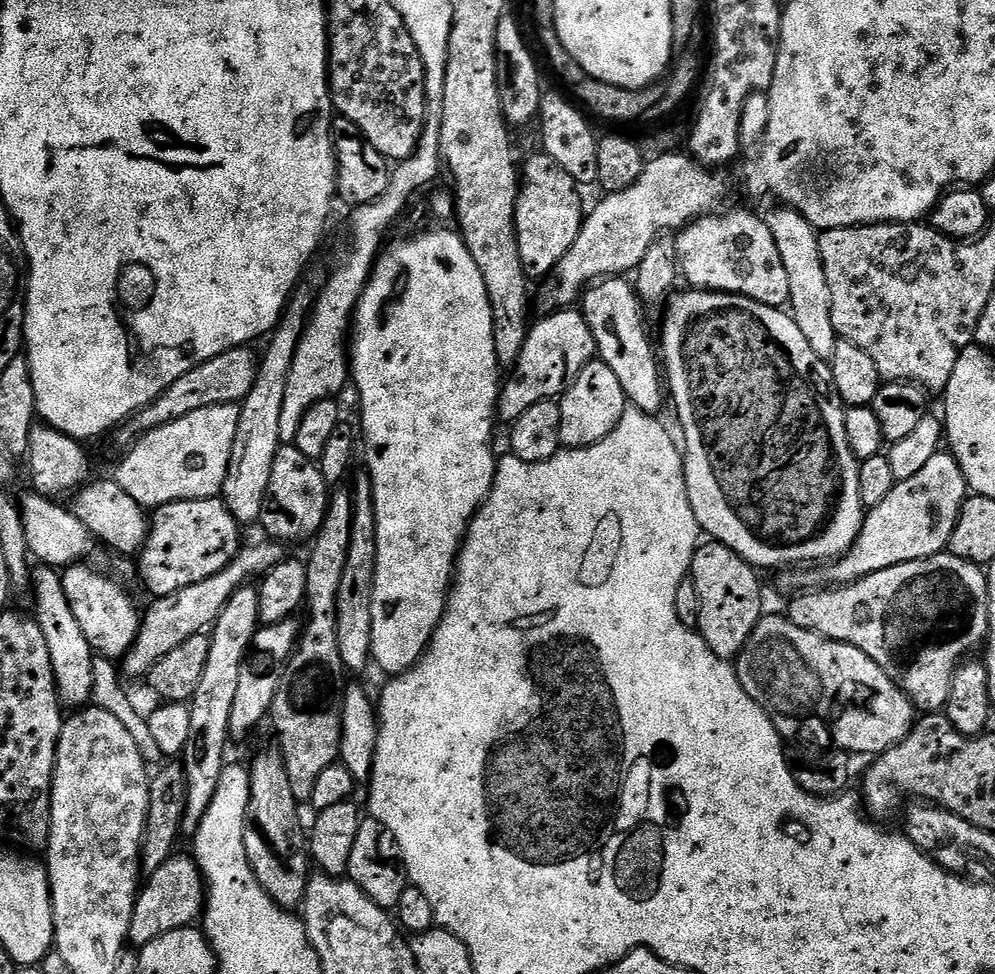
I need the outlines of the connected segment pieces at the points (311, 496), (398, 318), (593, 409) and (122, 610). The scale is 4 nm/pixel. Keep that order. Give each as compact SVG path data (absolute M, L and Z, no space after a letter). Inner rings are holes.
M285 443L278 454L274 454L274 467L270 469L270 486L262 502L259 527L264 527L276 542L311 541L326 518L329 495L330 485L326 478L322 478L319 463L306 458L306 454L302 454L295 443Z
M440 228L440 229L438 229L438 230L437 230L437 232L420 232L420 233L418 233L418 234L417 234L417 236L412 236L412 237L410 237L410 238L409 238L409 240L396 240L396 241L394 241L394 242L393 242L393 244L392 244L392 245L390 245L390 244L391 244L391 243L389 243L389 244L388 244L388 245L387 245L387 247L385 247L385 248L384 248L384 249L383 249L383 251L381 251L381 253L380 253L380 255L379 255L379 256L377 256L377 257L376 257L376 262L375 262L375 264L373 264L373 265L372 265L372 275L371 275L371 276L369 276L369 278L368 278L368 284L367 284L367 285L366 285L366 286L365 286L365 287L364 287L364 292L363 292L363 293L362 293L362 294L361 294L361 295L360 295L360 300L359 300L359 302L358 302L358 303L357 303L357 304L356 304L356 311L355 311L355 313L354 313L354 331L353 331L353 332L352 332L352 333L351 333L351 336L350 336L350 376L351 376L351 379L352 379L352 380L353 380L353 381L354 381L354 384L355 384L355 380L356 380L356 388L357 388L357 390L358 390L358 391L360 391L360 424L361 424L361 426L362 426L362 427L364 427L364 440L363 440L363 436L362 436L362 456L363 456L363 452L364 452L364 460L365 460L365 462L366 462L366 463L368 463L368 465L366 465L366 471L367 471L367 474L368 474L368 477L369 477L369 478L371 478L371 480L372 480L372 497L373 497L373 498L374 498L374 518L375 518L375 519L376 519L376 541L377 541L377 542L378 542L378 554L377 554L377 555L376 555L376 573L375 573L375 574L374 574L374 598L373 598L373 599L372 599L372 609L373 609L373 610L374 610L374 626L373 626L373 627L372 627L372 660L373 660L373 661L374 661L374 664L377 664L377 666L378 666L378 667L380 667L380 668L381 668L381 670L382 670L382 671L384 671L384 672L388 672L388 673L387 673L387 674L399 674L399 673L402 673L402 672L404 672L404 671L406 671L406 669L407 669L407 668L412 668L412 667L414 667L414 665L416 665L416 663L418 663L418 662L419 662L419 660L420 660L420 657L421 657L421 656L423 656L423 654L424 654L424 652L425 652L425 650L427 650L427 648L428 648L428 644L429 644L429 642L430 642L430 641L431 641L431 640L432 640L432 636L433 636L433 635L434 635L434 634L435 634L435 632L436 632L436 627L437 627L437 626L438 626L438 625L439 625L439 624L440 624L440 620L441 620L441 618L442 618L442 617L443 617L443 616L444 616L444 608L445 608L445 607L446 607L446 605L448 605L448 593L449 593L449 591L450 591L450 589L451 589L451 586L452 586L452 581L453 581L453 579L454 579L454 577L455 577L455 574L456 574L456 557L457 557L457 556L459 556L459 555L460 555L460 546L461 546L461 543L462 543L462 541L463 541L463 539L464 539L464 535L466 535L466 533L468 533L468 524L469 524L469 523L470 523L470 521L472 521L472 519L473 519L473 518L475 518L475 517L476 517L476 512L477 512L477 510L479 510L479 509L480 509L480 508L481 508L481 507L482 507L482 505L483 505L483 504L484 504L484 499L486 499L486 498L487 498L487 497L488 497L488 495L489 495L489 494L490 494L490 490L491 490L491 489L492 489L492 483L493 483L493 482L494 482L494 474L495 474L495 473L496 473L496 462L497 462L497 459L498 459L498 456L497 456L497 453L495 453L495 454L494 454L494 453L492 453L492 419L493 419L493 420L494 420L494 421L495 421L495 420L496 420L496 419L497 419L497 416L498 416L498 401L499 401L499 398L500 398L500 389L501 389L501 387L502 387L502 366L501 366L501 365L500 365L500 363L499 363L499 362L498 362L498 358L497 358L497 357L496 357L496 355L495 355L495 354L494 354L494 334L493 334L493 333L492 333L492 311L491 311L491 310L490 310L490 298L489 298L489 297L488 297L488 295L487 295L487 294L486 294L486 282L482 282L482 274L481 274L481 273L480 273L480 271L478 271L478 266L477 266L477 265L476 265L476 264L475 264L475 262L474 262L474 258L470 258L470 250L466 250L466 246L465 246L465 245L464 245L464 240L463 240L463 239L462 239L462 238L461 238L461 237L460 237L460 233L459 233L459 231L456 231L456 230L451 230L451 231L452 231L452 232L447 232L447 230L446 230L446 229L444 229L444 228Z
M593 358L578 373L576 379L564 389L558 403L562 414L560 442L564 448L585 448L602 442L602 438L618 426L622 414L630 406L618 377L599 358Z
M78 563L63 569L62 586L66 590L66 602L70 602L70 610L74 610L74 618L78 618L78 626L82 626L82 634L86 634L86 642L90 642L93 653L100 655L101 652L119 661L136 640L141 613L136 613L135 602L110 577L84 567L83 563Z

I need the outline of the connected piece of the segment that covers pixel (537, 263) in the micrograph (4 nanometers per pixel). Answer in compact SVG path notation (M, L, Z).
M547 154L532 156L522 164L516 194L516 237L518 254L522 258L525 274L551 277L560 259L574 246L580 226L584 222L585 209L580 209L580 192L576 180L554 162Z

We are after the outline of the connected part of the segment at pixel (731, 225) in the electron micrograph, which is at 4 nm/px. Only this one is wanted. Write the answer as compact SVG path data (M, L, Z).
M744 208L716 215L705 214L679 229L676 249L683 279L685 276L696 290L733 292L771 308L784 308L788 303L786 268L782 266L778 246L774 246L767 219Z

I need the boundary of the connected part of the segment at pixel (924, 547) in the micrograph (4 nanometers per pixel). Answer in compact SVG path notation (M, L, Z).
M941 450L914 474L914 478L897 480L878 506L868 508L862 526L852 549L845 552L831 565L833 581L851 582L863 576L898 566L902 562L914 562L922 558L937 556L945 551L952 537L958 514L970 489L960 463L951 451Z

